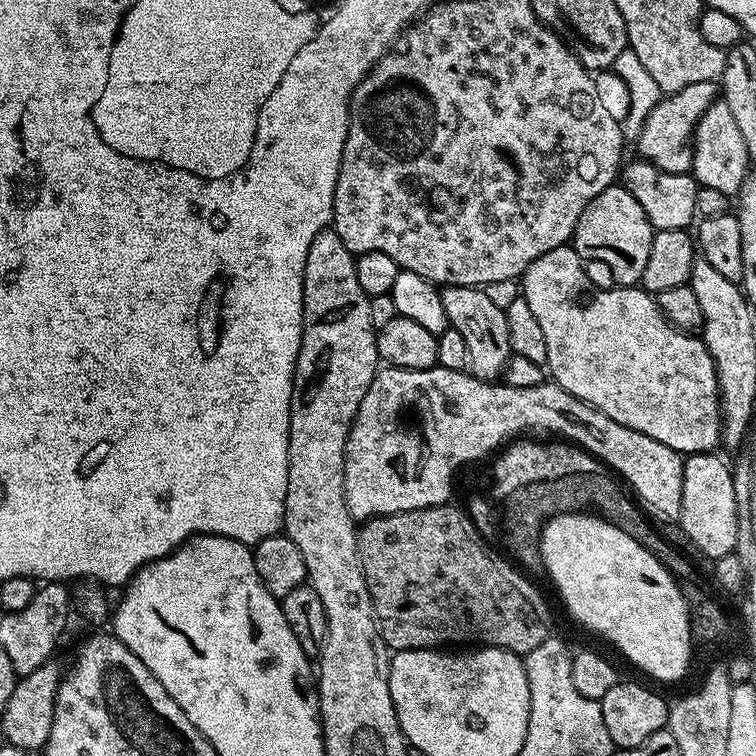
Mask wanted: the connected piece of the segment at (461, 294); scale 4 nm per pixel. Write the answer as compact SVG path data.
M449 284L440 288L440 297L450 327L462 334L462 339L466 341L466 350L470 350L468 368L471 375L480 380L495 381L503 373L509 357L513 355L504 309L494 306L494 302L486 298L483 287L471 288Z

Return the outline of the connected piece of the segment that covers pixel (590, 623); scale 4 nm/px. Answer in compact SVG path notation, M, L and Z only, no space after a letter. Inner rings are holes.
M562 512L540 529L538 559L548 571L564 608L584 628L605 636L630 663L656 680L680 680L692 660L692 617L680 585L671 574L626 530L618 530L610 521L586 512Z

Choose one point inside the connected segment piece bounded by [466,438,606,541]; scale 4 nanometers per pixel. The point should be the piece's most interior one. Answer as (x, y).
(522, 461)

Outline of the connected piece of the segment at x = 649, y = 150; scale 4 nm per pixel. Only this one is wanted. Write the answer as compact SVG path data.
M717 81L694 82L694 86L686 86L686 90L678 90L665 95L650 110L641 132L634 140L639 159L649 160L658 170L666 170L670 174L691 173L692 170L692 134L696 123L706 114L708 107L718 99Z

